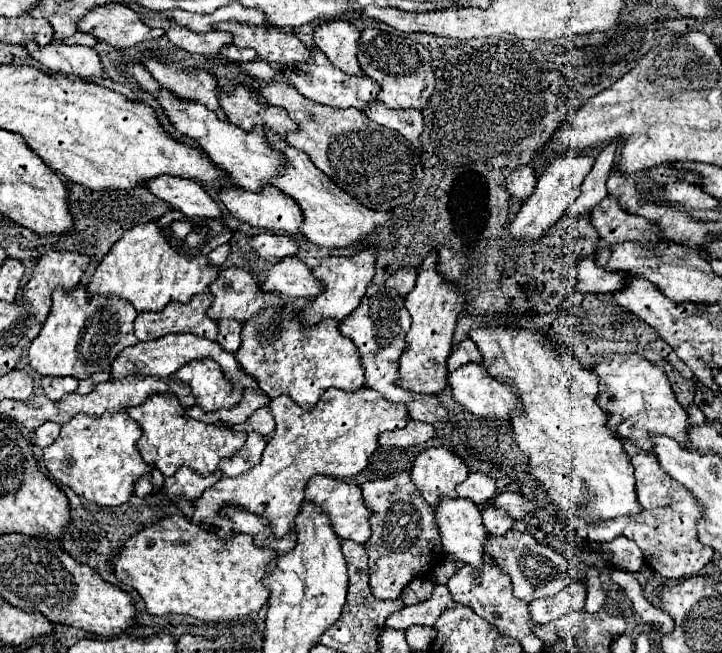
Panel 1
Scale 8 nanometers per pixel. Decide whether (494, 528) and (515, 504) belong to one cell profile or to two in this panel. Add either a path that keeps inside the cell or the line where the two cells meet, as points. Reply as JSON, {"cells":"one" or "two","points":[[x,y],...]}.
{"cells":"two","points":[[489,505],[504,508],[504,510],[507,510],[508,514],[510,514],[510,516],[517,523]]}

